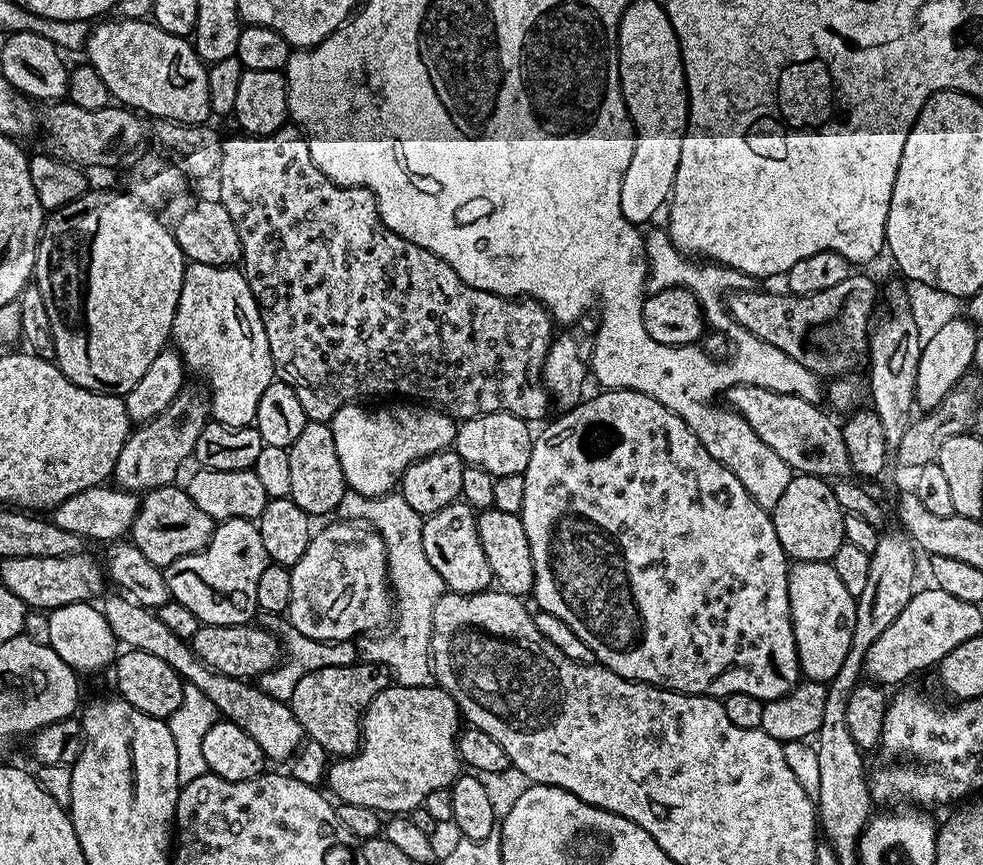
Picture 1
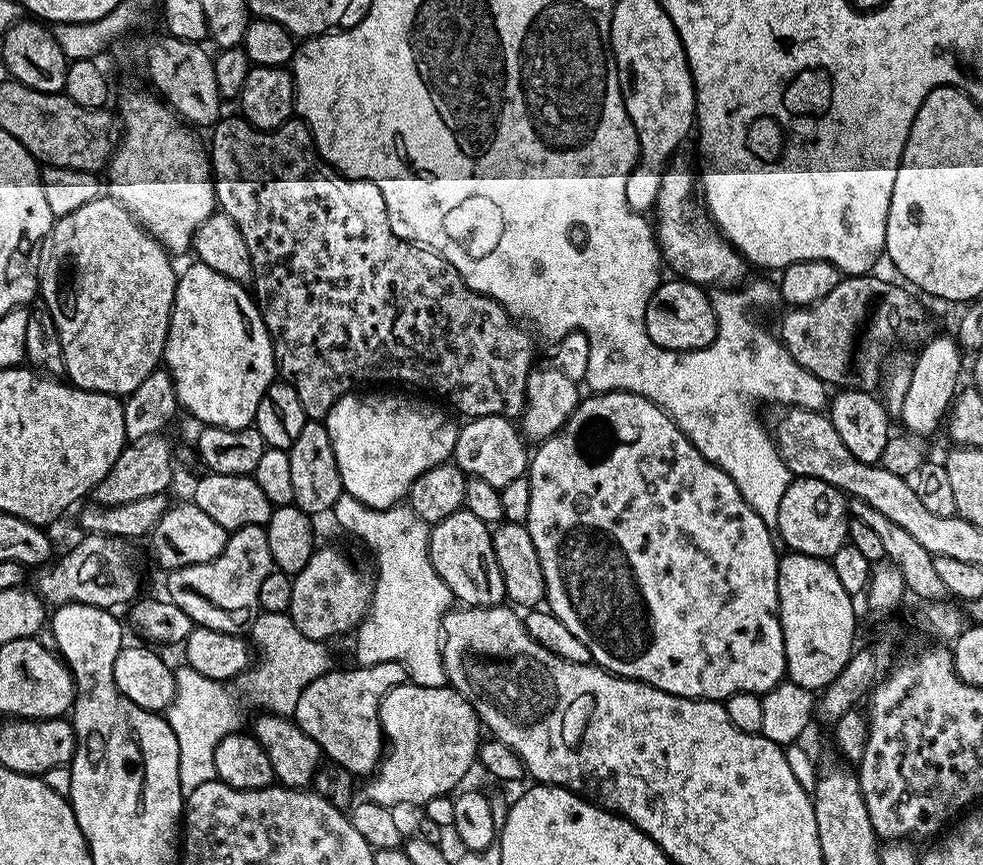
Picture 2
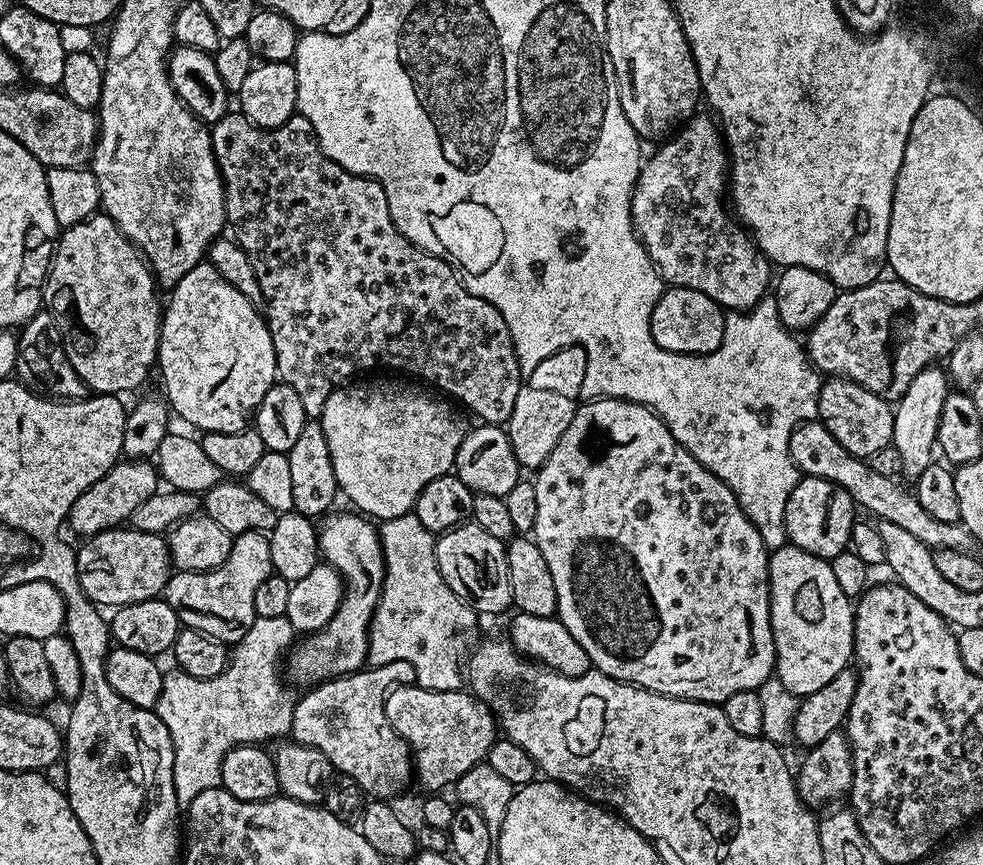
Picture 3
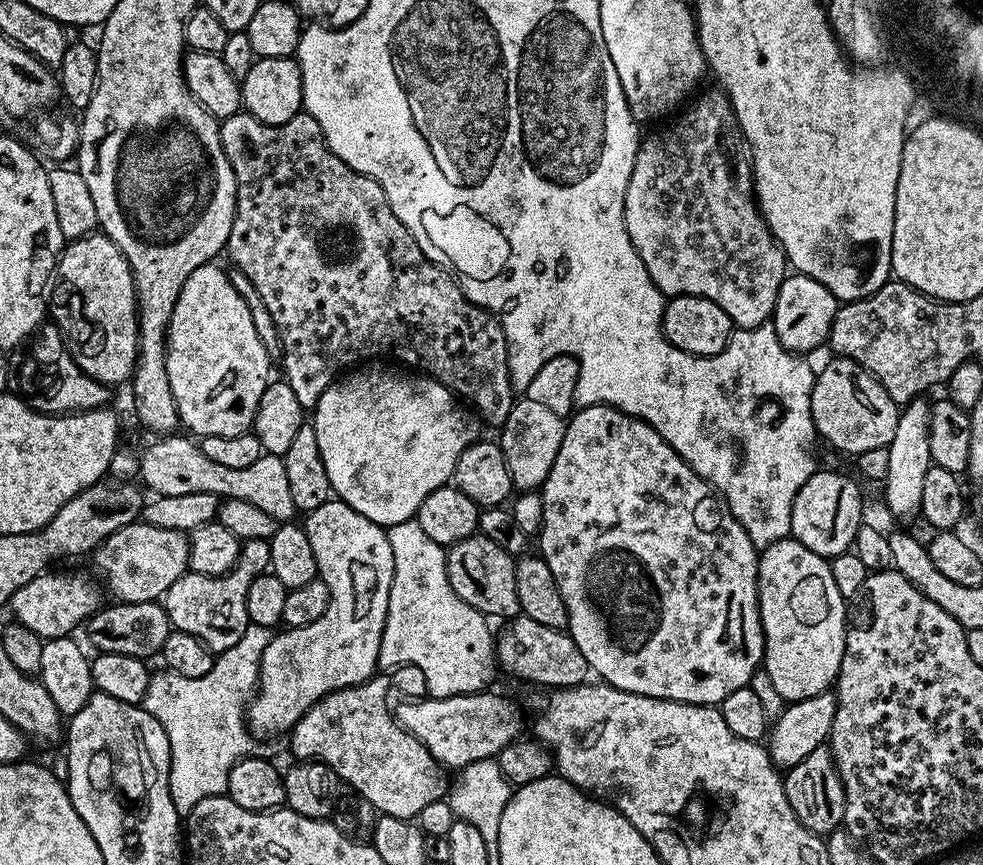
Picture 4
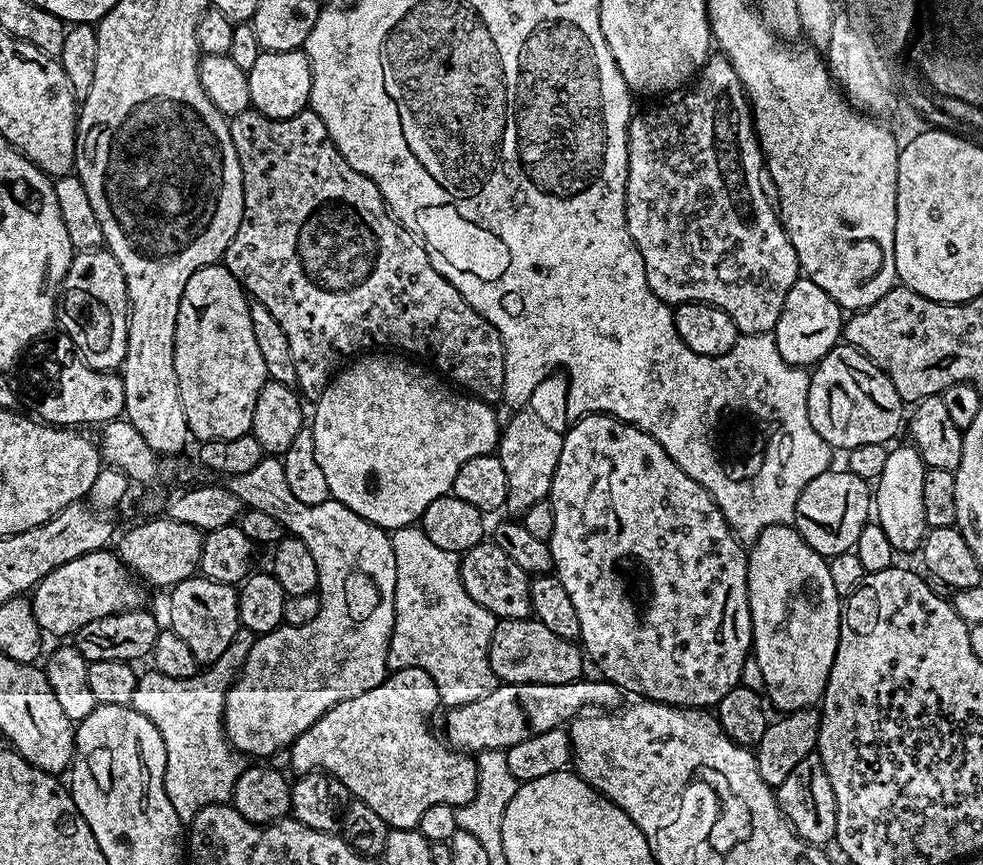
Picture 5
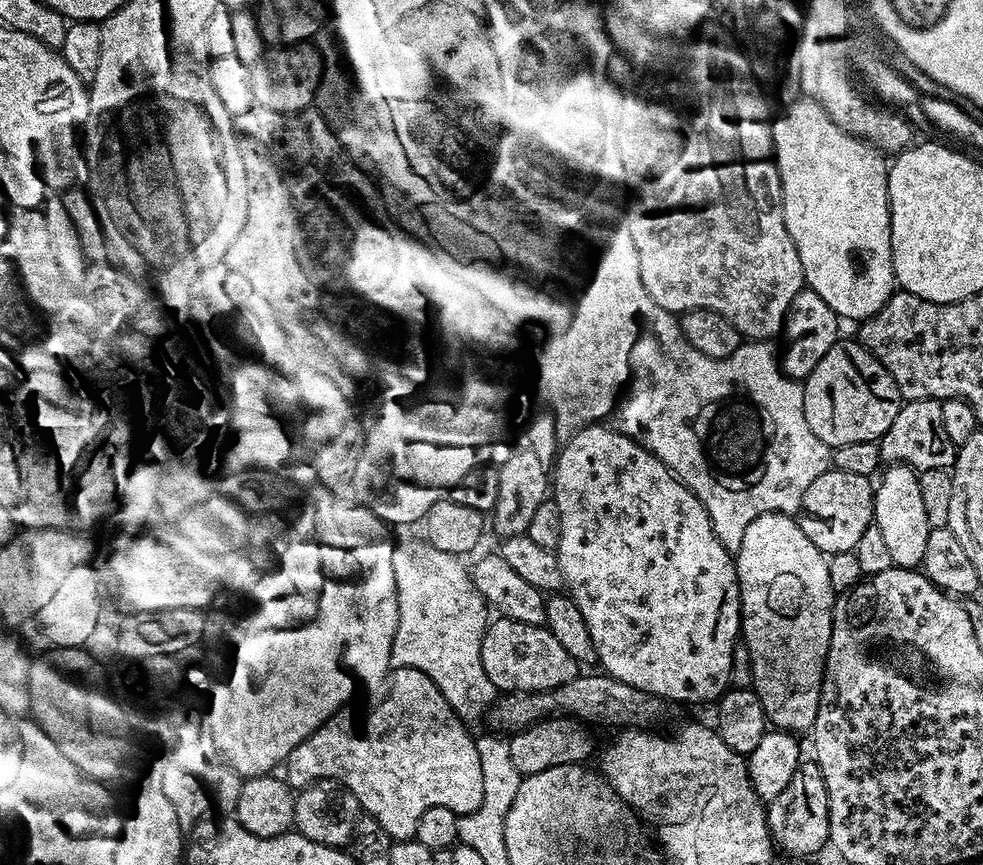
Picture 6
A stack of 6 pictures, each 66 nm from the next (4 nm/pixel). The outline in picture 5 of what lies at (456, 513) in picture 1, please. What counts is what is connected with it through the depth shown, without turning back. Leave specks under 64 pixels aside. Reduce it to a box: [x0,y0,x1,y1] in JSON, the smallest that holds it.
[459,542,532,620]

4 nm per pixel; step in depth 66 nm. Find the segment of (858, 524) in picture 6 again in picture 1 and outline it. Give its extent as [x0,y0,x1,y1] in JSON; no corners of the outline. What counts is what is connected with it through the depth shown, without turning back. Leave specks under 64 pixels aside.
[770,475,846,562]

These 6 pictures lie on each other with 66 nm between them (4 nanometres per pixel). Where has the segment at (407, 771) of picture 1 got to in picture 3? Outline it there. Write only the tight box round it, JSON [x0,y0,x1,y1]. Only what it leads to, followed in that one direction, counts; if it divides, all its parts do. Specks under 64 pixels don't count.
[384,686,498,793]

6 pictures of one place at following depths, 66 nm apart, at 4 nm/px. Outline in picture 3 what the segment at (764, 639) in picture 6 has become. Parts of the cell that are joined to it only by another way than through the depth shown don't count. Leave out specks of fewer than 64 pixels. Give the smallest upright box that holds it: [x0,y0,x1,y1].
[768,542,856,698]

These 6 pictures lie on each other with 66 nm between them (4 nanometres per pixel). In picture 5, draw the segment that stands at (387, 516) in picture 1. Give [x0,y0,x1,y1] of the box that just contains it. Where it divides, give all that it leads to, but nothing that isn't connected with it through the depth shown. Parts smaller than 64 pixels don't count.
[388,526,498,708]

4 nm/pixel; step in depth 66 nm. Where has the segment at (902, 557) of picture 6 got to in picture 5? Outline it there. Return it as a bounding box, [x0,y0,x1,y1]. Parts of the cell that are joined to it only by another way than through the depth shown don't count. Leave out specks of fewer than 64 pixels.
[874,442,926,553]

